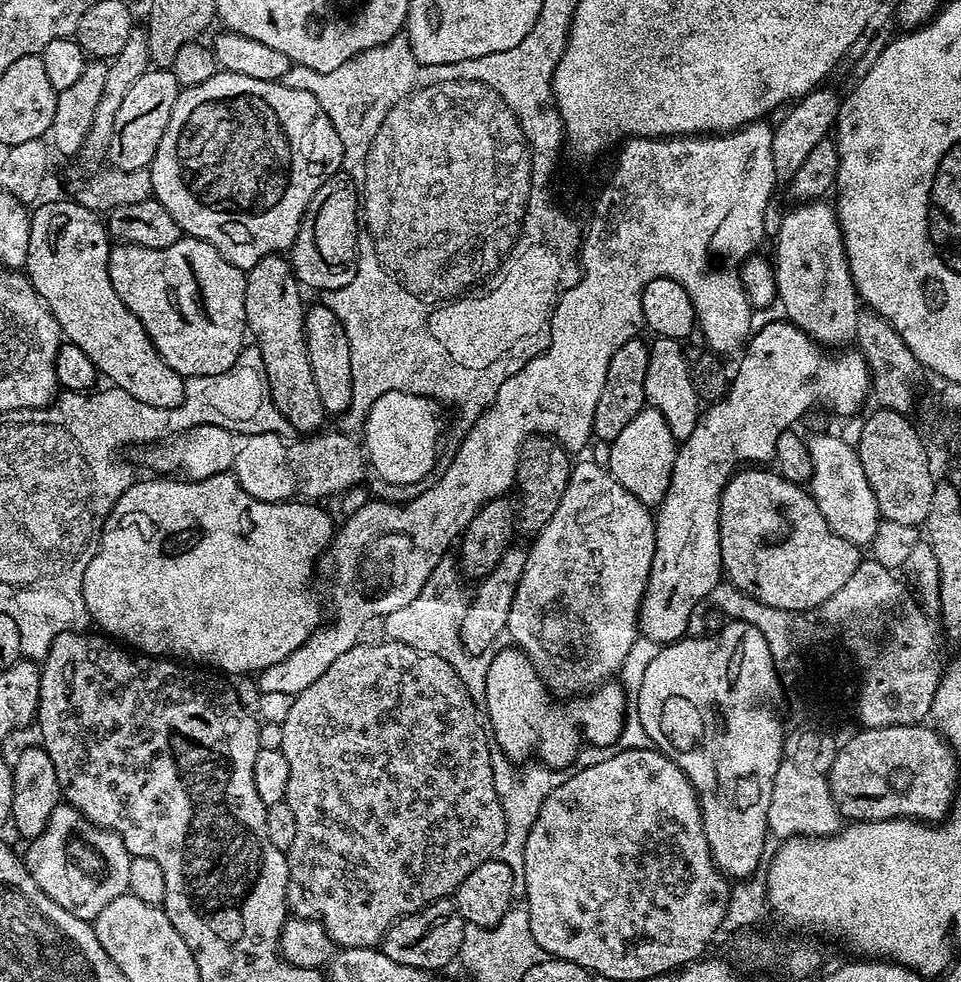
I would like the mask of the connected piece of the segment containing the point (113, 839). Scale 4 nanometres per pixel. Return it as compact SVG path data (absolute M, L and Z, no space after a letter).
M61 802L56 805L56 809L50 814L48 825L42 830L42 834L31 837L28 853L23 853L22 863L28 872L34 878L34 882L43 892L54 902L58 902L58 906L62 906L62 910L70 910L70 914L74 914L74 918L82 918L89 922L95 921L98 914L102 914L102 910L106 910L106 906L110 906L110 902L114 902L114 898L125 895L129 892L131 895L142 898L142 902L150 902L157 906L163 905L164 895L166 894L166 874L162 870L162 866L158 866L158 862L154 862L154 858L146 858L145 856L133 856L131 852L126 850L126 846L122 842L122 838L117 832L111 832L109 828L98 828L92 824L79 810L72 807L67 802Z

